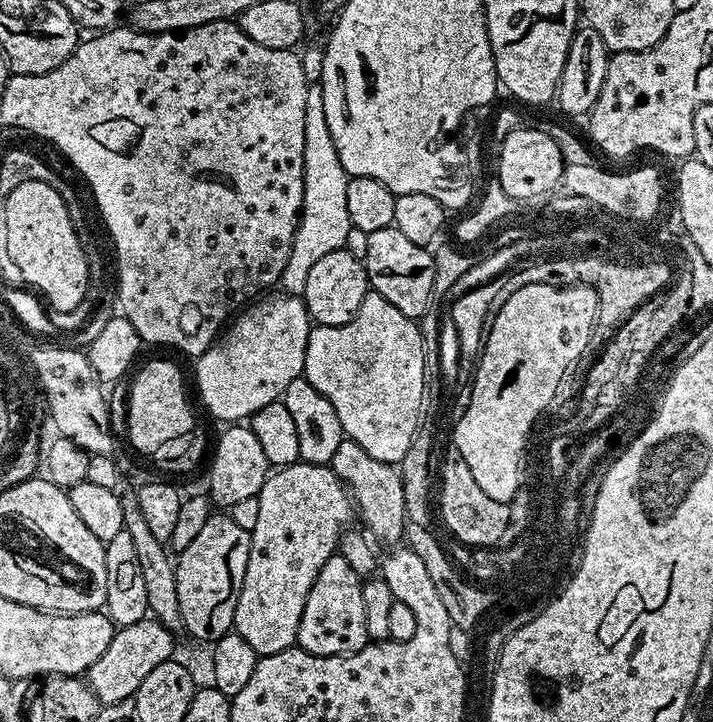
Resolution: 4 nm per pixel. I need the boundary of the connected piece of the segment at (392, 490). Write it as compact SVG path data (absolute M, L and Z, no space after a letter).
M345 438L338 442L338 450L334 450L334 458L330 465L332 473L343 482L352 498L355 511L358 513L358 520L365 524L369 537L381 540L388 546L396 546L404 540L404 526L409 521L406 510L406 494L402 494L402 478L400 469L395 464L378 462L358 442Z

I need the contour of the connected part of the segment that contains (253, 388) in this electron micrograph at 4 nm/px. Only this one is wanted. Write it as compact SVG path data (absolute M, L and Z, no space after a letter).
M283 290L277 293L277 296L265 295L257 299L239 317L241 320L237 319L227 329L228 336L227 332L221 335L212 347L204 351L195 361L196 384L200 387L200 400L218 419L228 420L224 422L247 421L258 410L262 410L262 406L277 403L283 397L286 386L290 386L290 382L301 379L310 331L308 307L299 296L290 296Z

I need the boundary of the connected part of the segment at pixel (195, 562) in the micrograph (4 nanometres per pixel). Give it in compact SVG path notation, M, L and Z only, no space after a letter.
M213 514L206 522L206 526L202 526L202 531L194 538L194 542L190 542L190 546L186 546L186 550L182 550L178 554L178 559L175 561L176 566L176 581L178 582L178 606L180 607L180 623L183 631L188 631L196 640L208 640L207 642L215 642L221 640L223 636L229 635L233 631L234 625L234 610L238 606L238 594L242 590L242 582L246 578L246 566L250 558L250 546L252 545L252 537L246 531L242 530L242 526L238 526L238 522L234 522L231 515L228 514Z

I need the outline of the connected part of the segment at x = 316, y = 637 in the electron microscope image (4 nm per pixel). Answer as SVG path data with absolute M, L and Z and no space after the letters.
M334 554L318 570L310 594L306 594L306 606L300 615L296 644L303 651L315 656L350 656L369 644L366 630L366 609L362 602L364 580L350 567L350 562Z

